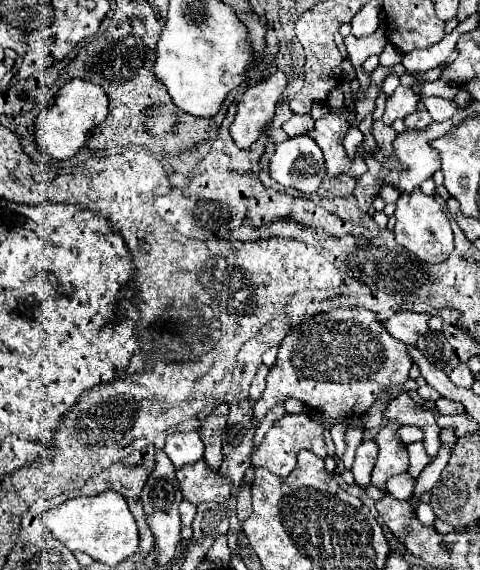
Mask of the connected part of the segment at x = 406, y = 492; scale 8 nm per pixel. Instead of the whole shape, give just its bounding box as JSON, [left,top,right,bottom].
[387,472,415,500]

